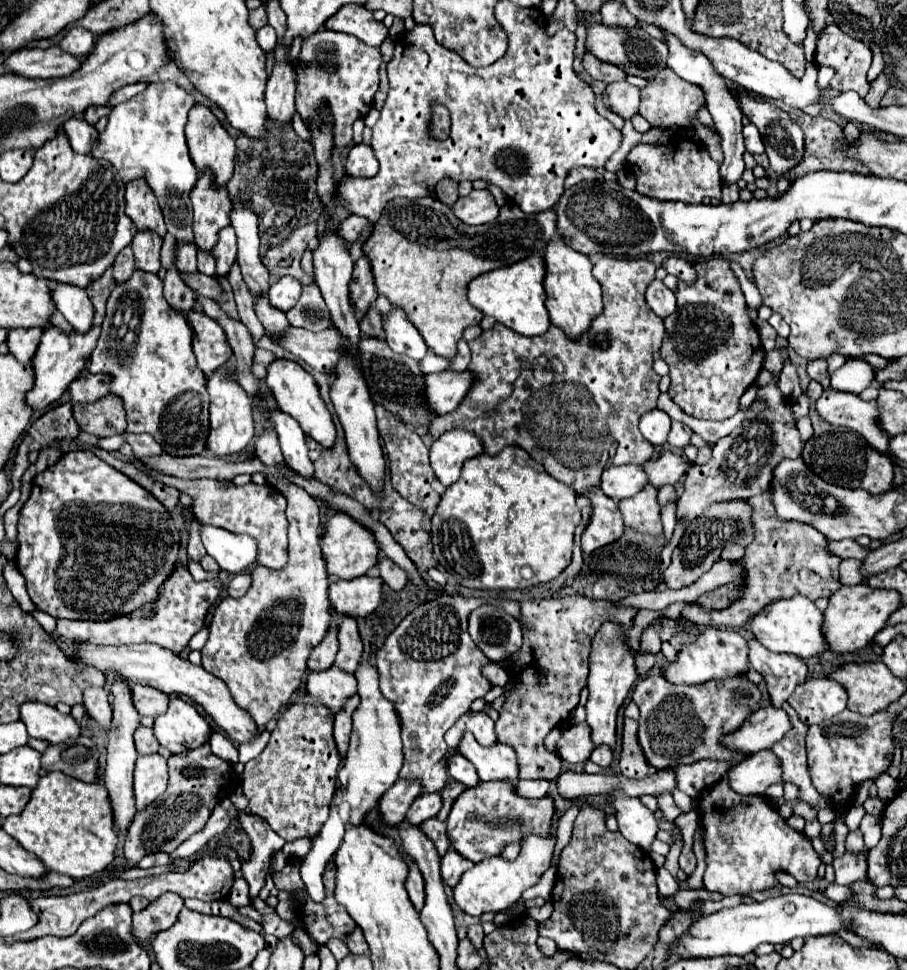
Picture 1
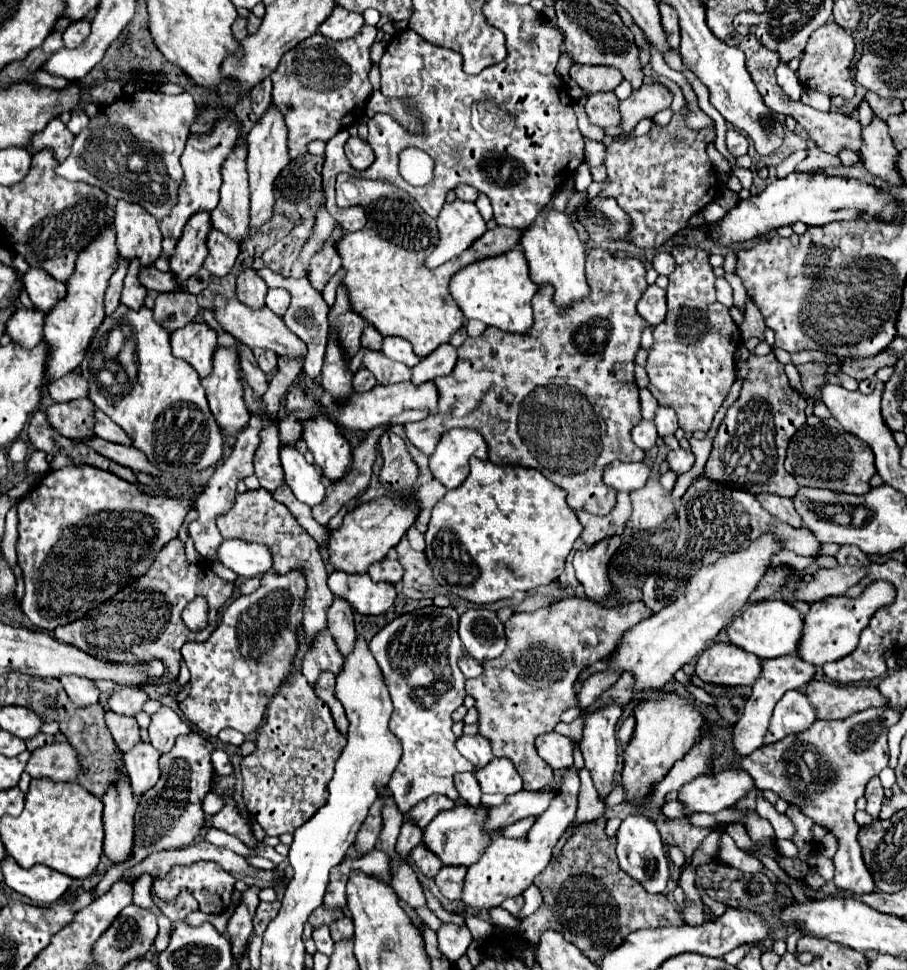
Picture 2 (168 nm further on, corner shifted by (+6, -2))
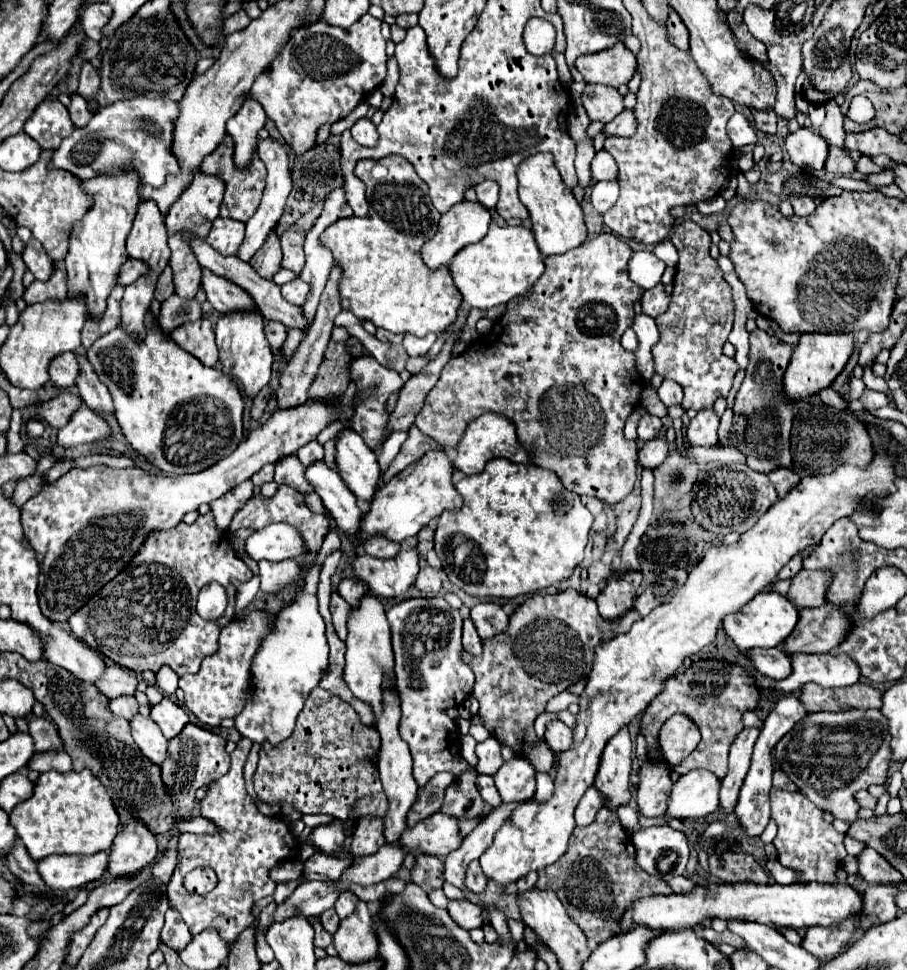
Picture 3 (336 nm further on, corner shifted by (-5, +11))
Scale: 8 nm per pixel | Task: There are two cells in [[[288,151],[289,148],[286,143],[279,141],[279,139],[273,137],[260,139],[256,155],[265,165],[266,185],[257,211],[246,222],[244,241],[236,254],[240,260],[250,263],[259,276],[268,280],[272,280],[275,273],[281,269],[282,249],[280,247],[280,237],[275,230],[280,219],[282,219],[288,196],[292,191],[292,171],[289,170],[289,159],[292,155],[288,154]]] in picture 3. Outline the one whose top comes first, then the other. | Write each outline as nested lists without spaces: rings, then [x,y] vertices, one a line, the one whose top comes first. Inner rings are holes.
[[[273,137],[260,139],[258,143],[256,155],[259,156],[259,160],[265,165],[266,185],[257,211],[246,222],[244,241],[240,245],[239,252],[236,254],[242,261],[249,262],[251,257],[255,256],[255,252],[263,246],[267,236],[276,230],[276,226],[280,222],[280,219],[282,219],[288,196],[292,191],[292,171],[289,170],[289,159],[292,155],[288,154],[288,151],[289,148],[286,143]]]
[[[274,230],[267,236],[263,246],[255,252],[255,256],[251,257],[248,263],[263,279],[272,280],[275,273],[281,269],[281,260],[280,237]]]

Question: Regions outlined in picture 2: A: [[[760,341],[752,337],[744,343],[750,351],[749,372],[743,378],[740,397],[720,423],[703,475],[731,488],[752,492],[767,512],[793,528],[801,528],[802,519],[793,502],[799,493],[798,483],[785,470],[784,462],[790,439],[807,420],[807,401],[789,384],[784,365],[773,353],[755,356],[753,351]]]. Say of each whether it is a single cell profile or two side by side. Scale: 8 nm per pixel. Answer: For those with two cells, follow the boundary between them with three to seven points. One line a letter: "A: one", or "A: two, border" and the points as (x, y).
A: two, border (756, 494), (761, 492), (774, 493), (792, 499)

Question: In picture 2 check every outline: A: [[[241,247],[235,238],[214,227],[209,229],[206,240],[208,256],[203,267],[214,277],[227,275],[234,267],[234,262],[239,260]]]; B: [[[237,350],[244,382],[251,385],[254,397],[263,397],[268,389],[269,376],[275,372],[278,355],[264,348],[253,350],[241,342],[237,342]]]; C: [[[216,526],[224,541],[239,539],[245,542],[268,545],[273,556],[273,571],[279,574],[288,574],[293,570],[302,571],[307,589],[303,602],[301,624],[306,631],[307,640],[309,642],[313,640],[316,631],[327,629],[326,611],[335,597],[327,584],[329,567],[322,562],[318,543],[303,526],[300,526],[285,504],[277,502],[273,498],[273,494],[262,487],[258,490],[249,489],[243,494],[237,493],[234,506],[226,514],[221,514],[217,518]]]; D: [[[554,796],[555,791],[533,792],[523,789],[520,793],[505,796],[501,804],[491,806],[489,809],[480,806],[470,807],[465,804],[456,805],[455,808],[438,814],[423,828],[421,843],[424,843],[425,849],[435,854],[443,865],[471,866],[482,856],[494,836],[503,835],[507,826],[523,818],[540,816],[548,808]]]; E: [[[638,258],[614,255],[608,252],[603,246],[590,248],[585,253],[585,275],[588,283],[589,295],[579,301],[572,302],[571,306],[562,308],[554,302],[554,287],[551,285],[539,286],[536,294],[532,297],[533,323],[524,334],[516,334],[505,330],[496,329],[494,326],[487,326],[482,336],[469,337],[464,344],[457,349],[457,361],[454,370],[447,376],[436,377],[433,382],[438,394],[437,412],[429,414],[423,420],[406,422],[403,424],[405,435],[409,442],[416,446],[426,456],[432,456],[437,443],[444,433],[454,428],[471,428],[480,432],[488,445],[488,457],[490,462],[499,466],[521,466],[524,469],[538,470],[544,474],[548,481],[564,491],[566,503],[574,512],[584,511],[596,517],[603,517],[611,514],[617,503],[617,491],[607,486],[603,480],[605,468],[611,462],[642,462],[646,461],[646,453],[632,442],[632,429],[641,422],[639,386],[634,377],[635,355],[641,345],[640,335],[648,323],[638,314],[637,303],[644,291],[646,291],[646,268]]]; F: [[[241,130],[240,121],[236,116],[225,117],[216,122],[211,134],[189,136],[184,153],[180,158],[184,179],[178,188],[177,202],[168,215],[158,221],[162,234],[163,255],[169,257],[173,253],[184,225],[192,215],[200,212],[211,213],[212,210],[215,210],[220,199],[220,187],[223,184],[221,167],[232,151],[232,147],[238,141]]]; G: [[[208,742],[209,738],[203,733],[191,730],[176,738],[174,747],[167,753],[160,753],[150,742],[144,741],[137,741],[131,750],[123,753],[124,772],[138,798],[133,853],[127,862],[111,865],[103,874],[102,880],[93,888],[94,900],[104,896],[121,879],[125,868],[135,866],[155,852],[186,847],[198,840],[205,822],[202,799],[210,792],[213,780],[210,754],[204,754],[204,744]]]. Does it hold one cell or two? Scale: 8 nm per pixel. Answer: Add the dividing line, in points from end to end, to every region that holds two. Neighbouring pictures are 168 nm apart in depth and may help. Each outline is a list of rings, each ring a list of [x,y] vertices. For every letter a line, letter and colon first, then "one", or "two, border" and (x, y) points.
A: one
B: two, border (254, 350), (257, 365), (268, 377)
C: one
D: two, border (487, 809), (483, 828), (493, 836)
E: one
F: one
G: two, border (161, 753), (158, 758), (159, 777), (138, 798)

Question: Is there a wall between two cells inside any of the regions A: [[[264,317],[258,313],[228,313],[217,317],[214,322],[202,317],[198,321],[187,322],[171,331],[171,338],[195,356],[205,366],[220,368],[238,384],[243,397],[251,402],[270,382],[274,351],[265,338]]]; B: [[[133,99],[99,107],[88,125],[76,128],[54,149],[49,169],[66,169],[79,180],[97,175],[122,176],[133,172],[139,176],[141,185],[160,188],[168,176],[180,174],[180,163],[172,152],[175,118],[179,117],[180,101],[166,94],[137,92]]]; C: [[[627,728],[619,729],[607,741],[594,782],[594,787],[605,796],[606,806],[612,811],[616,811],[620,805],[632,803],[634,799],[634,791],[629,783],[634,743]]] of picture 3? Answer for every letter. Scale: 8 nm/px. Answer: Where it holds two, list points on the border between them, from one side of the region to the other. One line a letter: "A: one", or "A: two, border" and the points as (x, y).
A: two, border (214, 322), (213, 331), (217, 348), (217, 365)
B: one
C: one

